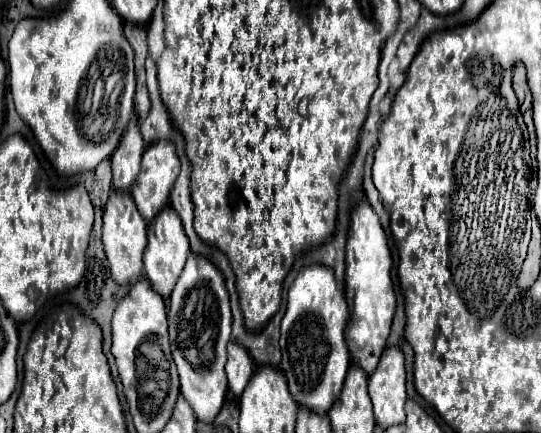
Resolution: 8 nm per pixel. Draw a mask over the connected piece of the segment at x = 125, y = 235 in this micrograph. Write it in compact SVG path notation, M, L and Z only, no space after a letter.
M115 194L103 212L103 246L109 260L109 272L117 284L131 284L143 270L143 252L147 246L147 222L141 218L129 194Z

